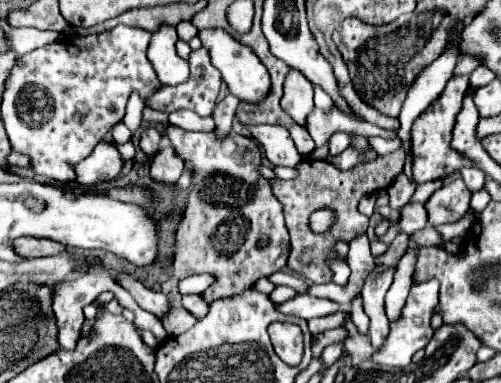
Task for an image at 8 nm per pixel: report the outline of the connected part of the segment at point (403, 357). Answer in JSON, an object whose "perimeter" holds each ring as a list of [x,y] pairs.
{"perimeter":[[[426,281],[418,283],[418,287],[412,285],[408,301],[398,317],[398,321],[390,321],[390,333],[384,341],[384,345],[372,353],[372,361],[380,365],[392,365],[392,367],[407,367],[412,362],[412,355],[418,349],[424,349],[426,343],[432,339],[432,327],[430,317],[434,313],[434,307],[438,305],[438,281]]]}

